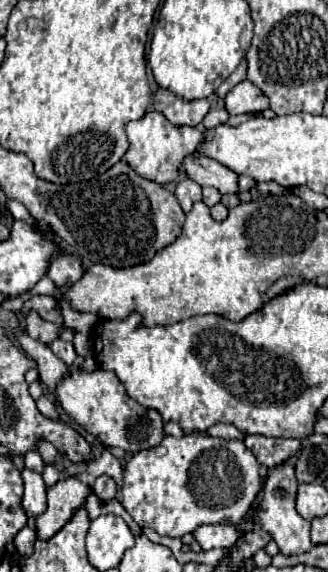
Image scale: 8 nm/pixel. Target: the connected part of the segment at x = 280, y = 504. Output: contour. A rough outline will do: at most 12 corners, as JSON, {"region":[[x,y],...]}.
{"region":[[290,462],[264,480],[258,518],[284,556],[312,548]]}

